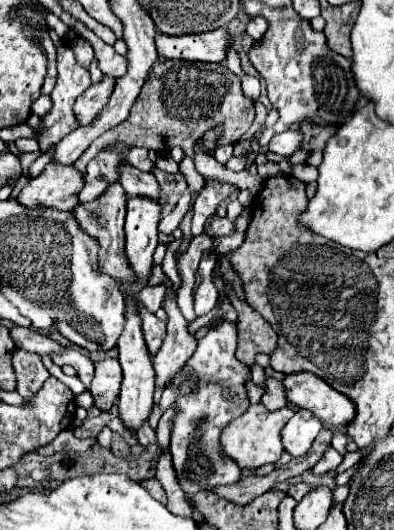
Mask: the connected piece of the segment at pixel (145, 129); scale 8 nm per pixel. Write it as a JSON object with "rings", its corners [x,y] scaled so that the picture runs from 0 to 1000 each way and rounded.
{"rings":[[[409,113],[393,117],[378,132],[378,147],[358,166],[358,177],[348,181],[327,223],[251,257],[188,313],[216,326],[221,309],[261,275],[297,268],[312,268],[322,275],[358,275],[373,283],[388,279],[393,287],[419,287],[454,275],[470,294],[490,298],[495,275],[515,272],[520,245],[541,245],[546,234],[561,234],[571,249],[561,249],[561,268],[551,268],[551,275],[596,272],[632,245],[642,223],[642,192],[622,185],[607,147],[576,125],[530,117]]]}

